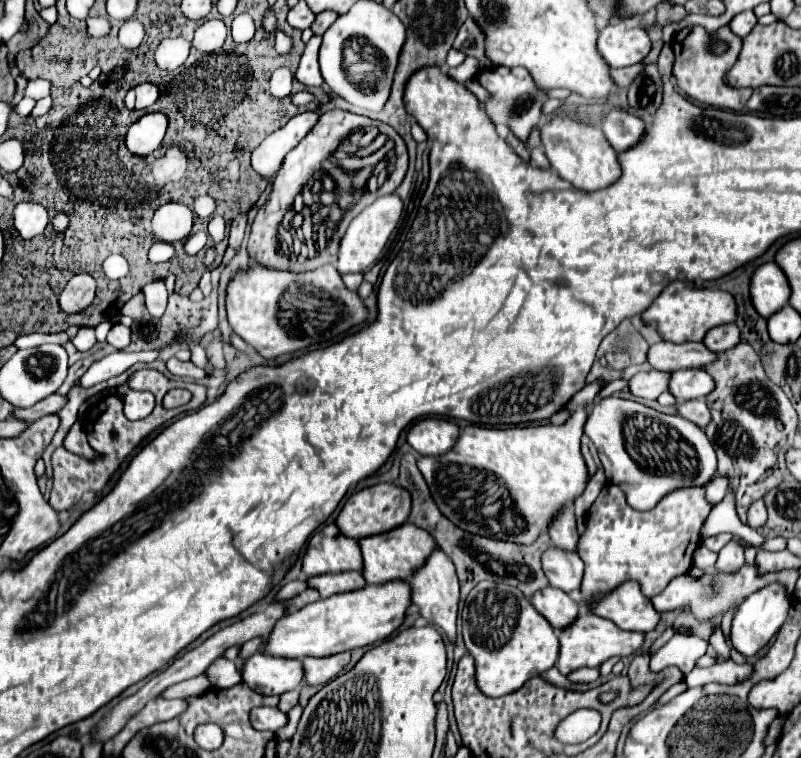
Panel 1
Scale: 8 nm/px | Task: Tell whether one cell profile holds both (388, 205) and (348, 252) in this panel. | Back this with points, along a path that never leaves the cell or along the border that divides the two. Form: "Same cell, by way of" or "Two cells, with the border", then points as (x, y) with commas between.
Same cell, by way of (352, 241)

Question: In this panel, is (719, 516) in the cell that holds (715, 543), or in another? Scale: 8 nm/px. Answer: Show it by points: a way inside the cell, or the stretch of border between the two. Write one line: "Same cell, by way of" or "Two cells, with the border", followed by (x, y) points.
Two cells, with the border (705, 540), (707, 538), (710, 538), (711, 536), (716, 536), (717, 534), (722, 533), (731, 533), (735, 538)

